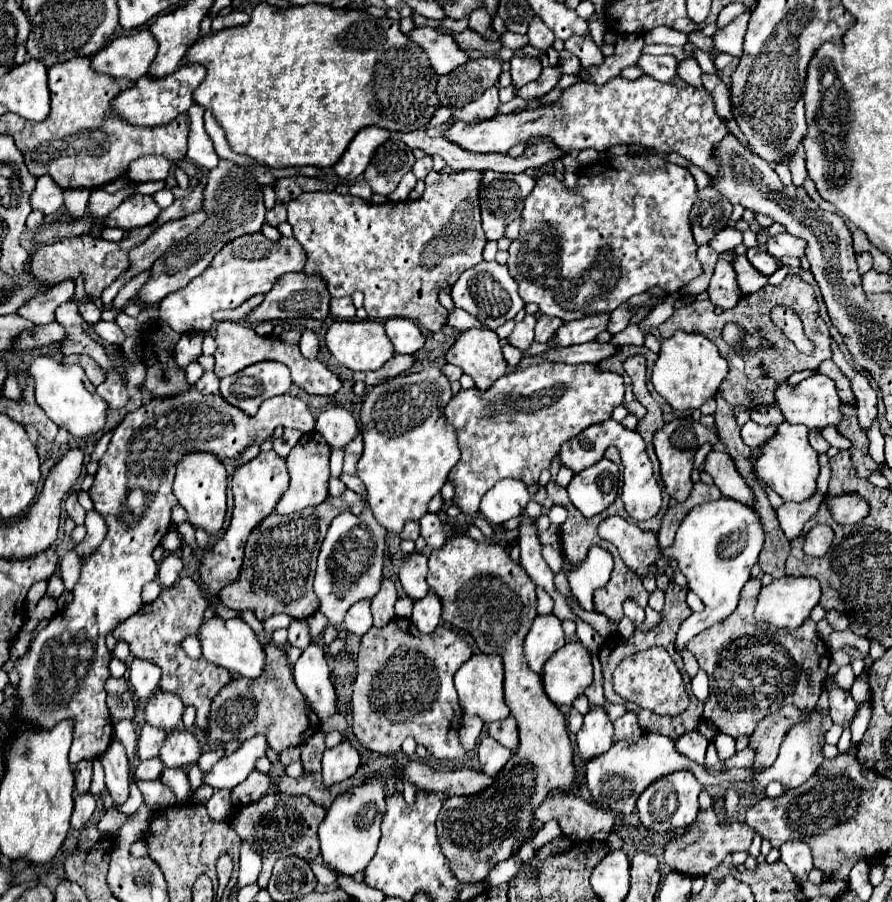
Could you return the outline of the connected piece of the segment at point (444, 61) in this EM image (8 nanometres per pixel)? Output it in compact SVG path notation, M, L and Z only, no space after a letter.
M422 27L422 29L412 29L410 33L406 33L406 37L428 55L432 69L438 75L444 75L456 69L460 63L468 61L468 55L458 49L450 33L442 33L432 27Z

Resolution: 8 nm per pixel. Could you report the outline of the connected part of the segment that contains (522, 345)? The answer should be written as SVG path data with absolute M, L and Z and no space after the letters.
M526 315L510 333L508 343L512 343L514 347L518 347L520 351L526 351L532 341L534 341L534 327L536 327L536 317L534 315Z

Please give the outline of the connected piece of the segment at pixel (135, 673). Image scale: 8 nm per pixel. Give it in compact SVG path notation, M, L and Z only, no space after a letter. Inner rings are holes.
M134 659L130 665L130 687L134 689L134 697L138 701L146 701L154 695L160 681L160 667L152 665L144 659Z

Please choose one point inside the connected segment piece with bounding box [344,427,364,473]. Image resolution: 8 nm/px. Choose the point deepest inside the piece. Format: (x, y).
(352, 453)

